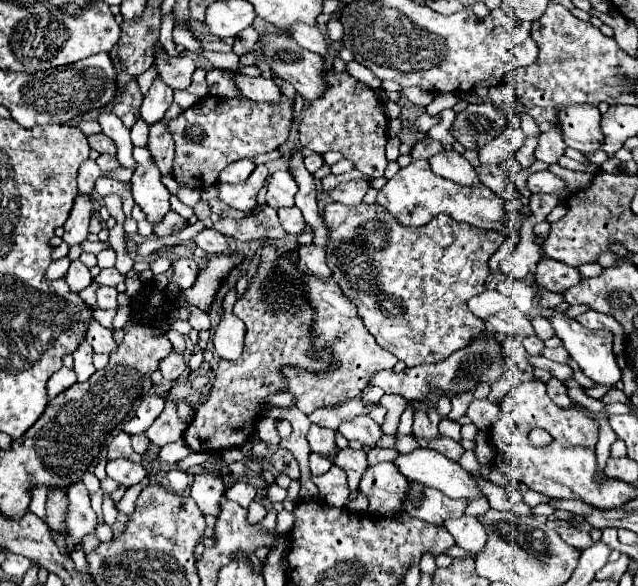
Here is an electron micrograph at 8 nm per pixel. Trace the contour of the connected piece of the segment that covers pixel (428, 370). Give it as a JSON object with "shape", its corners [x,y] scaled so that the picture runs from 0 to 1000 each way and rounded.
{"shape":[[[759,565],[749,575],[743,575],[734,592],[708,602],[708,609],[702,609],[690,619],[655,623],[646,630],[633,630],[630,637],[621,637],[618,630],[602,630],[602,633],[583,640],[580,657],[602,664],[602,671],[630,674],[639,684],[658,684],[661,677],[668,677],[674,671],[677,660],[690,660],[690,664],[696,664],[699,674],[712,674],[712,671],[724,671],[724,667],[743,667],[746,657],[755,650],[771,657],[774,650],[787,647],[790,643],[790,616],[793,616],[793,606],[787,599],[787,575],[777,572],[774,565]]]}

